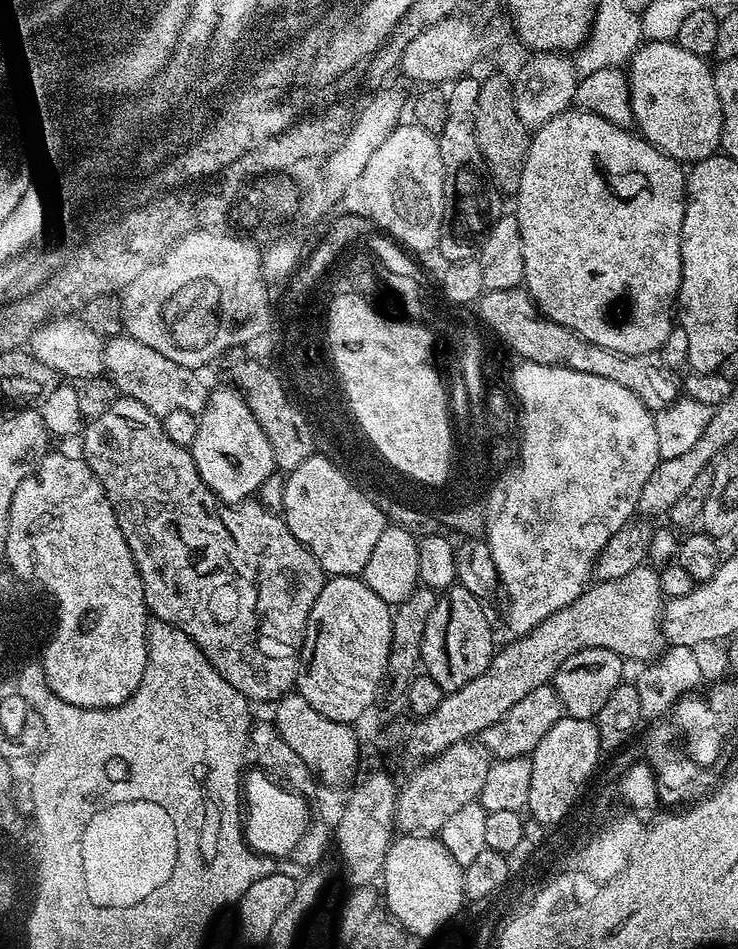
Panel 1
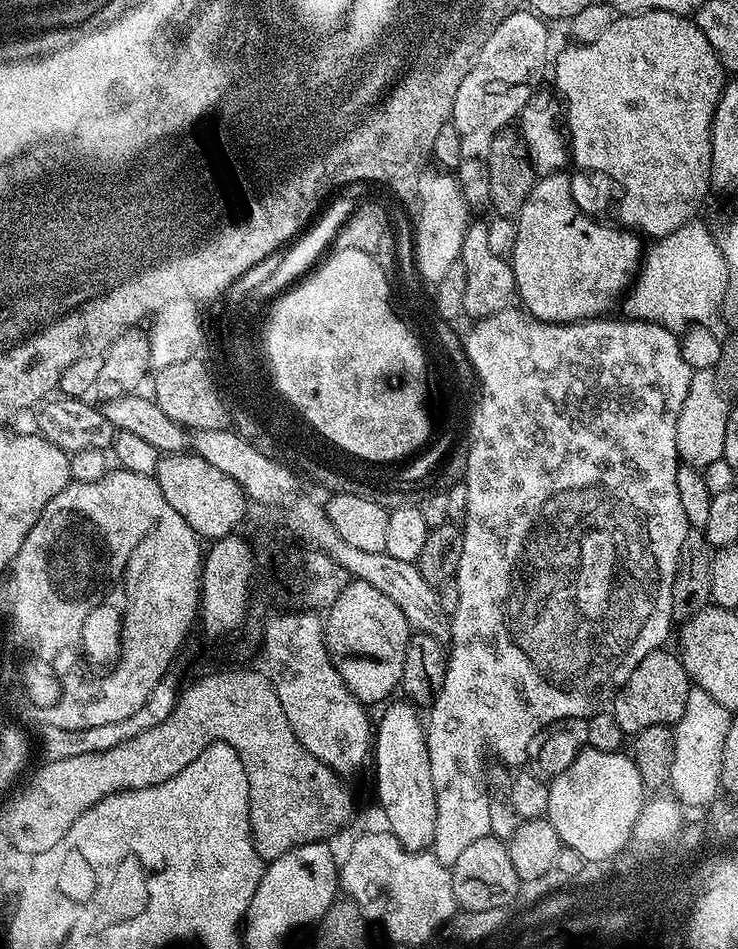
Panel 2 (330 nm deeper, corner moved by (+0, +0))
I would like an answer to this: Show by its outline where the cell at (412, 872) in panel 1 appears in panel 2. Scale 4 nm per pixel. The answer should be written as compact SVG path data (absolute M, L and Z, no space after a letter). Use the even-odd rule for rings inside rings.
M393 699L383 709L380 724L378 720L374 728L376 796L388 819L387 827L397 836L398 842L410 851L422 852L432 847L436 821L434 778L430 778L430 754L424 741L426 724L421 713L420 716L416 713L419 712L417 705L399 699Z

